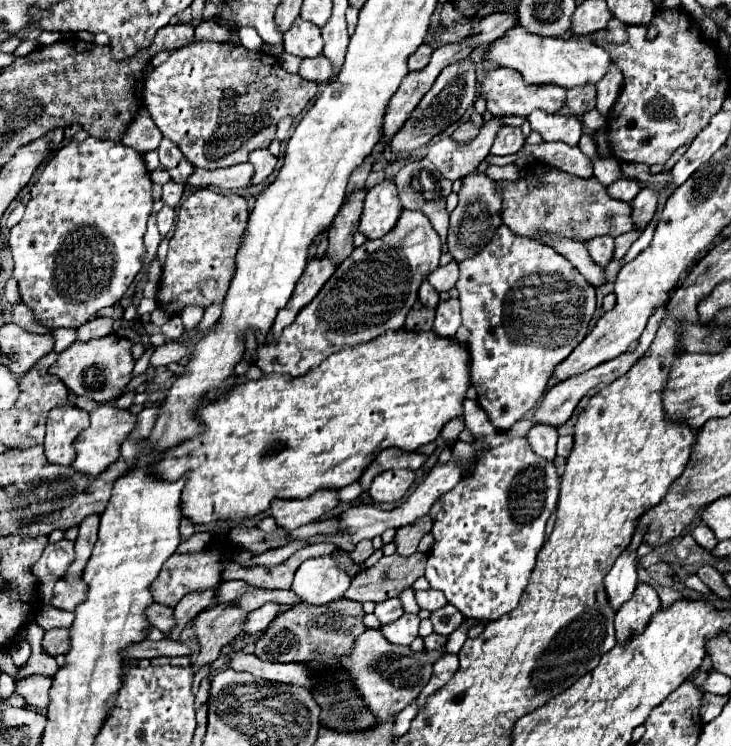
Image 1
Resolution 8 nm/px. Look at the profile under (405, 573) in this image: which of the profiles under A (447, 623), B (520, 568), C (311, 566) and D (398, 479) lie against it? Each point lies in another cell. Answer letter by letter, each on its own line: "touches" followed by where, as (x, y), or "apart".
A: apart
B: touches (426, 564)
C: touches (348, 586)
D: apart

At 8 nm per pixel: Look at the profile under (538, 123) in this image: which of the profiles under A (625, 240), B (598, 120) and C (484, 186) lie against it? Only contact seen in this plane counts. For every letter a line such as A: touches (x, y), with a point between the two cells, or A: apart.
A: apart
B: touches (582, 123)
C: apart

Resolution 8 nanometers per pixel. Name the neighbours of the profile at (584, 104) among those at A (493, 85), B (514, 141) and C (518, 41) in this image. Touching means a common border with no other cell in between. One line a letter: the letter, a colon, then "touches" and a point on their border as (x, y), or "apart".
A: touches (565, 97)
B: apart
C: touches (582, 86)

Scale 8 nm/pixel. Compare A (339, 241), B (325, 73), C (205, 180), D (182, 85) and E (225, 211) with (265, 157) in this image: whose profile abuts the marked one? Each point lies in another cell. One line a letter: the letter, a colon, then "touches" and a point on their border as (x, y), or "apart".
A: apart
B: apart
C: touches (254, 171)
D: touches (256, 149)
E: apart

